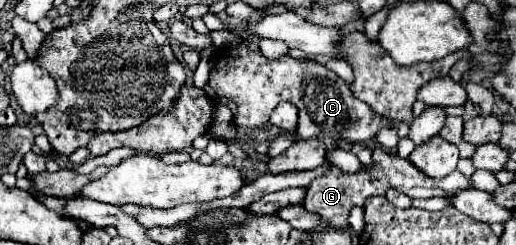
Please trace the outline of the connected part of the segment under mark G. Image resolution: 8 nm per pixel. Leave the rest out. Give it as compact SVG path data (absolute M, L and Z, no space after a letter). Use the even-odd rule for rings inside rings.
M373 149L373 165L365 165L363 169L359 169L357 173L343 173L339 171L335 165L329 165L327 171L317 177L315 181L311 181L311 185L307 187L307 195L305 195L305 209L309 209L311 213L317 213L319 217L323 217L325 221L333 221L335 225L347 229L349 227L349 211L353 205L363 207L367 197L375 197L375 195L385 195L387 189L397 189L399 193L405 193L411 199L417 197L449 197L453 193L457 193L459 189L469 189L469 179L465 175L461 175L459 171L453 171L451 175L443 177L441 181L435 181L431 177L423 177L423 173L419 173L419 169L415 169L415 165L411 165L409 159L401 159L399 155L391 155L385 149Z

